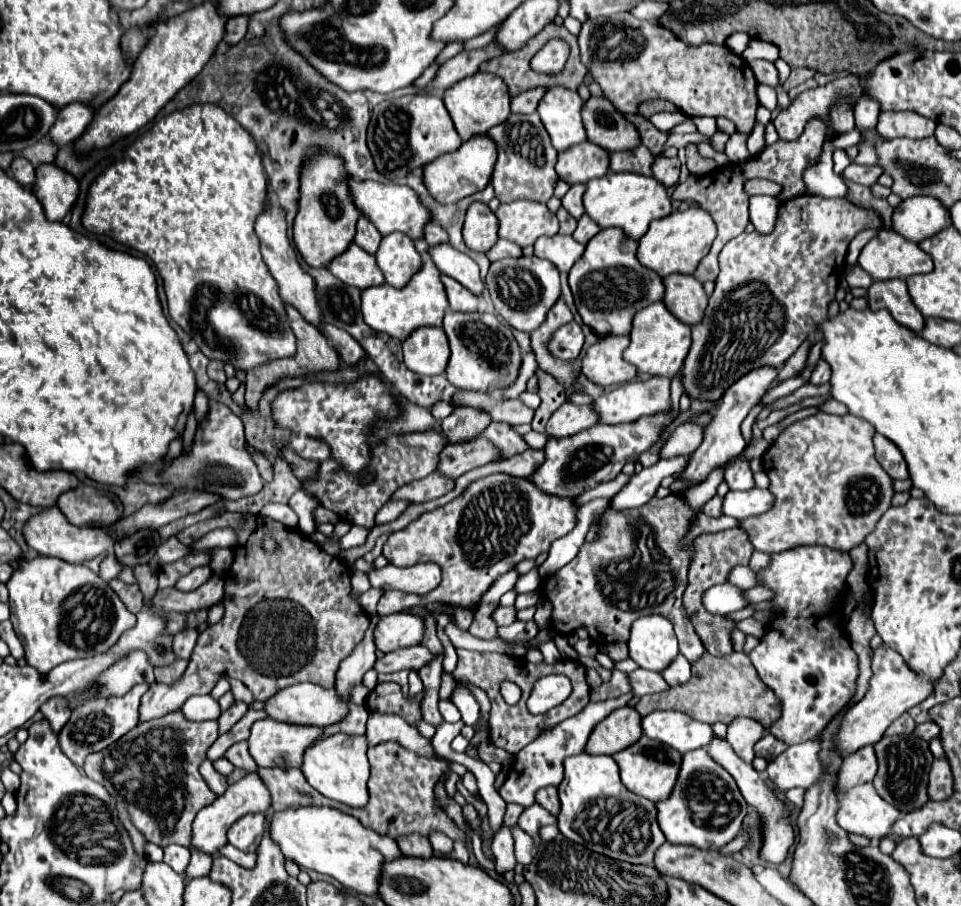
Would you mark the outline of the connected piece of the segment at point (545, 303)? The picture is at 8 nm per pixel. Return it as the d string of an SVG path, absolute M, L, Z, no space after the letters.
M519 257L519 259L503 259L495 261L489 267L489 273L485 277L489 295L493 299L495 311L515 329L531 333L535 331L543 321L547 311L553 307L553 303L561 295L559 285L559 271L551 261L539 259L539 257Z

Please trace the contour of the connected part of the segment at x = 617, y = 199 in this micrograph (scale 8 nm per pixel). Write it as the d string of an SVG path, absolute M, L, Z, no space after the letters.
M613 171L601 179L591 179L587 183L583 205L585 213L593 221L597 221L601 229L619 227L635 241L647 233L649 223L653 219L667 217L673 211L671 199L667 197L667 189L659 181L655 181L655 177L645 177L637 173L613 173Z

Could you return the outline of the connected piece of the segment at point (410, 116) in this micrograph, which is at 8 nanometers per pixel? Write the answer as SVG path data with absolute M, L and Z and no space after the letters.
M405 95L399 99L387 99L373 109L371 123L367 129L367 145L373 161L381 175L389 179L395 173L411 171L415 167L427 165L437 157L451 153L461 147L461 137L457 135L453 121L445 109L439 95Z

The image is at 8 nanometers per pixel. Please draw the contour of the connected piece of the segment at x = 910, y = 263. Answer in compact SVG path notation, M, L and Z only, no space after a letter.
M893 229L879 231L861 251L859 265L875 279L907 279L917 273L931 273L931 257L917 243L907 241Z

